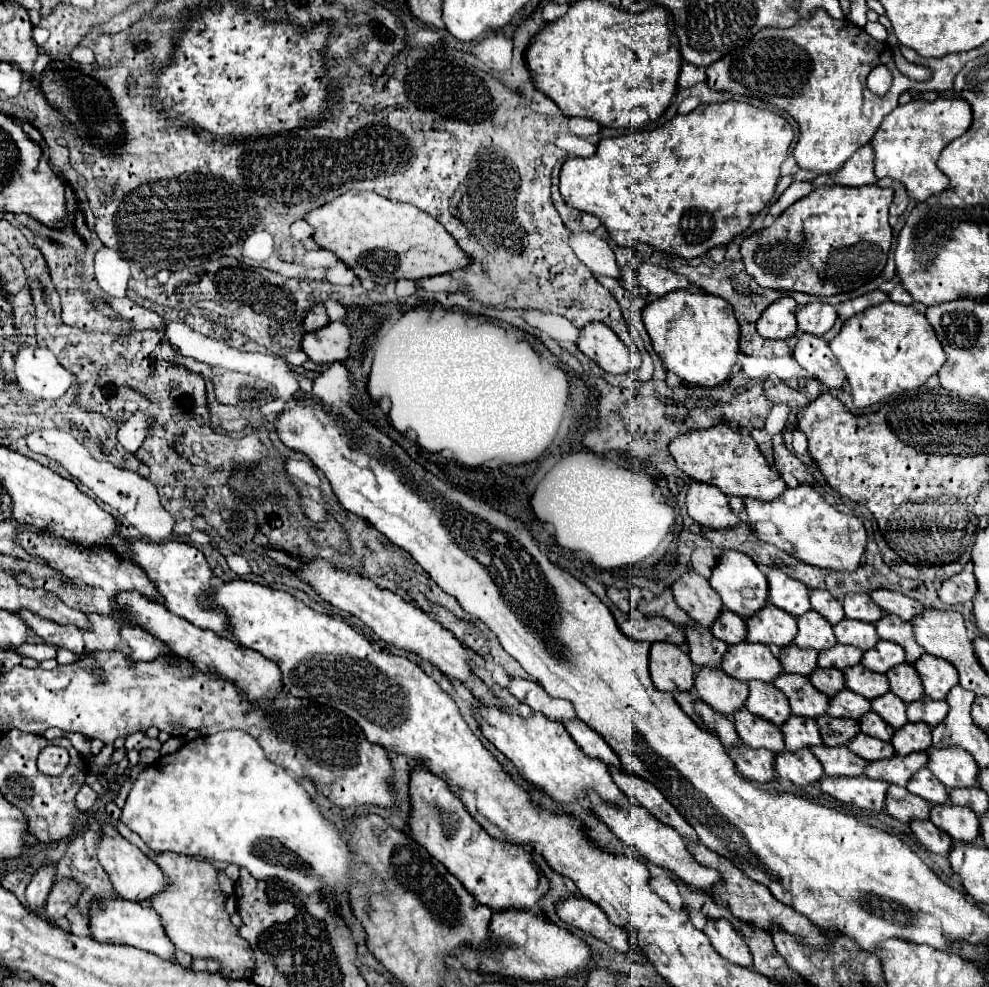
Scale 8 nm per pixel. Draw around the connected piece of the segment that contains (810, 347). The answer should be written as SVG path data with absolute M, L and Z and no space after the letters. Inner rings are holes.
M800 334L792 356L810 376L818 378L828 388L842 388L842 384L846 382L836 356L832 354L828 342L820 336Z

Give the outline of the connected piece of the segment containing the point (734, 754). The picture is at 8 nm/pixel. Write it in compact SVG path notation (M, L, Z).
M746 744L730 748L730 758L736 762L736 770L750 780L770 782L776 778L774 772L774 754L770 750L754 750Z

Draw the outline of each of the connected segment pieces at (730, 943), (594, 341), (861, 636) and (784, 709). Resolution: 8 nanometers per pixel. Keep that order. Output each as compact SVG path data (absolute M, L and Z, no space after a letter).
M708 918L704 926L704 934L708 934L712 946L716 952L730 962L736 962L740 966L752 966L752 956L750 950L744 942L744 938L736 932L730 920L726 918Z
M588 322L584 328L578 330L578 348L604 372L626 374L632 370L628 348L602 322Z
M844 618L842 622L838 622L834 626L834 634L840 644L850 644L864 652L876 646L876 642L880 640L874 624L868 624L862 620L850 620L850 618Z
M750 680L748 688L750 688L750 694L746 700L746 708L752 714L760 718L768 718L778 726L782 726L788 720L792 710L788 710L788 700L780 690L776 690L774 684Z

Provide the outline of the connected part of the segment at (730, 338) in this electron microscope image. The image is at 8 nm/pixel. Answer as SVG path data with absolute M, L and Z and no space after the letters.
M674 290L648 302L642 310L642 322L664 368L676 372L686 384L710 388L730 378L736 364L740 328L732 306L724 298L706 292Z

